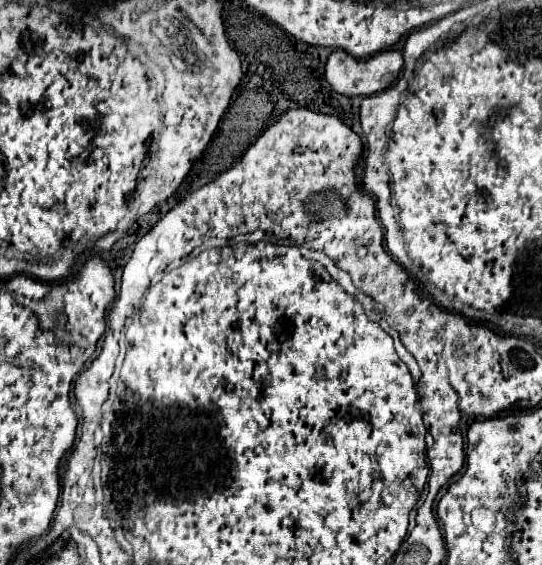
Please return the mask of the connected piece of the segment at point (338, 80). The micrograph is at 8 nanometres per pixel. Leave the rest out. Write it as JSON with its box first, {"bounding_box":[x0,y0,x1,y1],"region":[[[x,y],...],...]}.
{"bounding_box":[326,49,404,97],"region":[[[336,49],[336,51],[332,51],[332,55],[328,57],[328,63],[326,63],[326,81],[332,85],[332,89],[336,93],[342,93],[348,97],[356,97],[356,95],[368,97],[368,95],[374,95],[378,91],[388,89],[398,79],[402,65],[404,65],[402,53],[394,51],[394,49],[382,51],[370,59],[356,59],[350,53]]]}

